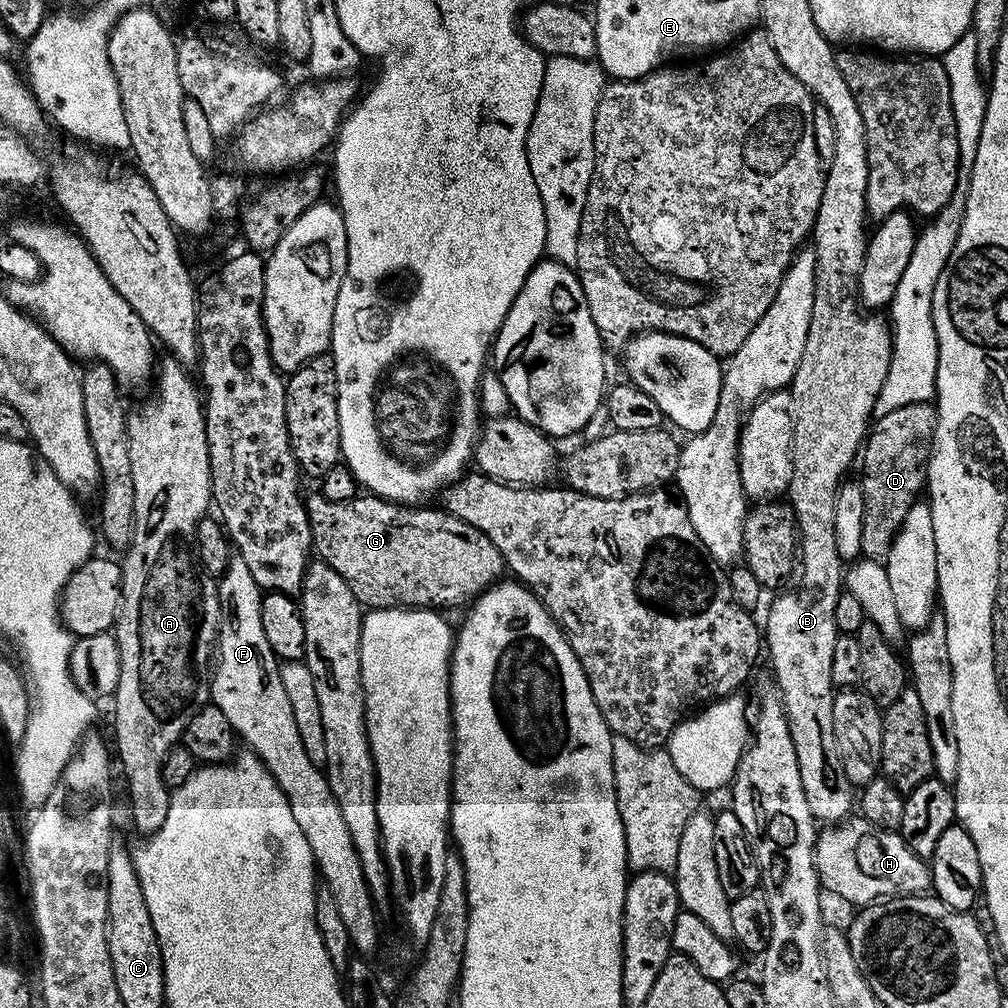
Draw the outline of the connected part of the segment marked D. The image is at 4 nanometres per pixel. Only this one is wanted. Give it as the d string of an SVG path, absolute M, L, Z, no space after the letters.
M910 402L910 406L902 406L899 410L890 410L890 414L875 417L874 423L871 425L870 431L867 433L866 439L862 445L862 464L864 460L864 477L858 480L860 489L864 491L866 498L866 514L862 522L862 553L869 560L883 561L888 555L890 546L894 542L896 532L902 526L902 522L906 518L906 514L910 514L910 506L914 506L921 499L922 493L925 491L928 482L928 459L932 456L932 439L936 433L936 405L932 402Z

